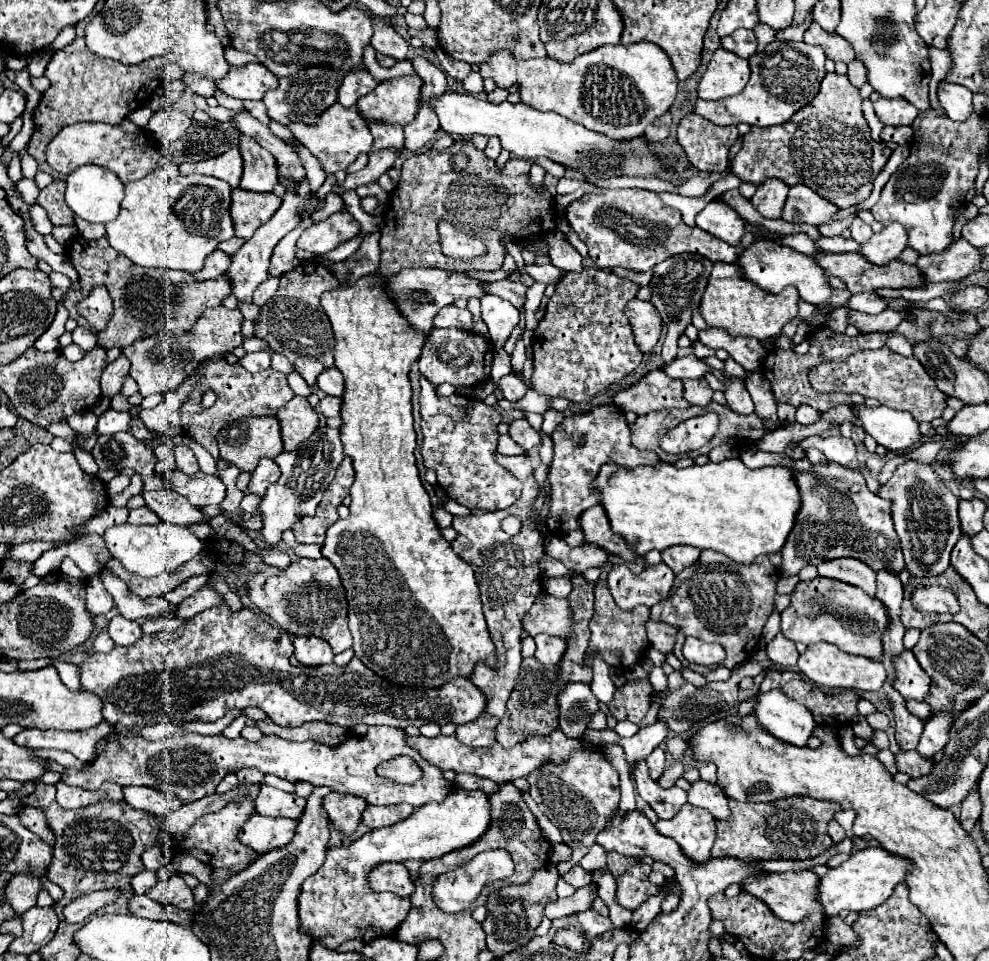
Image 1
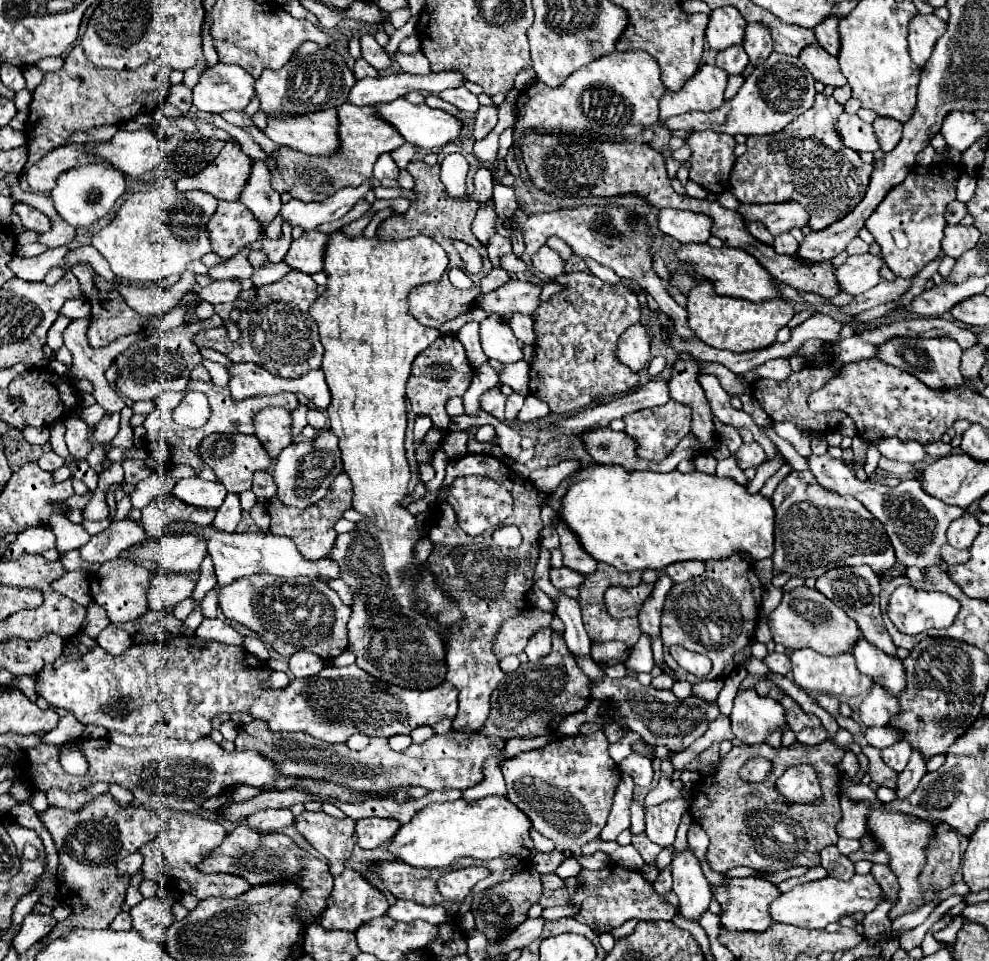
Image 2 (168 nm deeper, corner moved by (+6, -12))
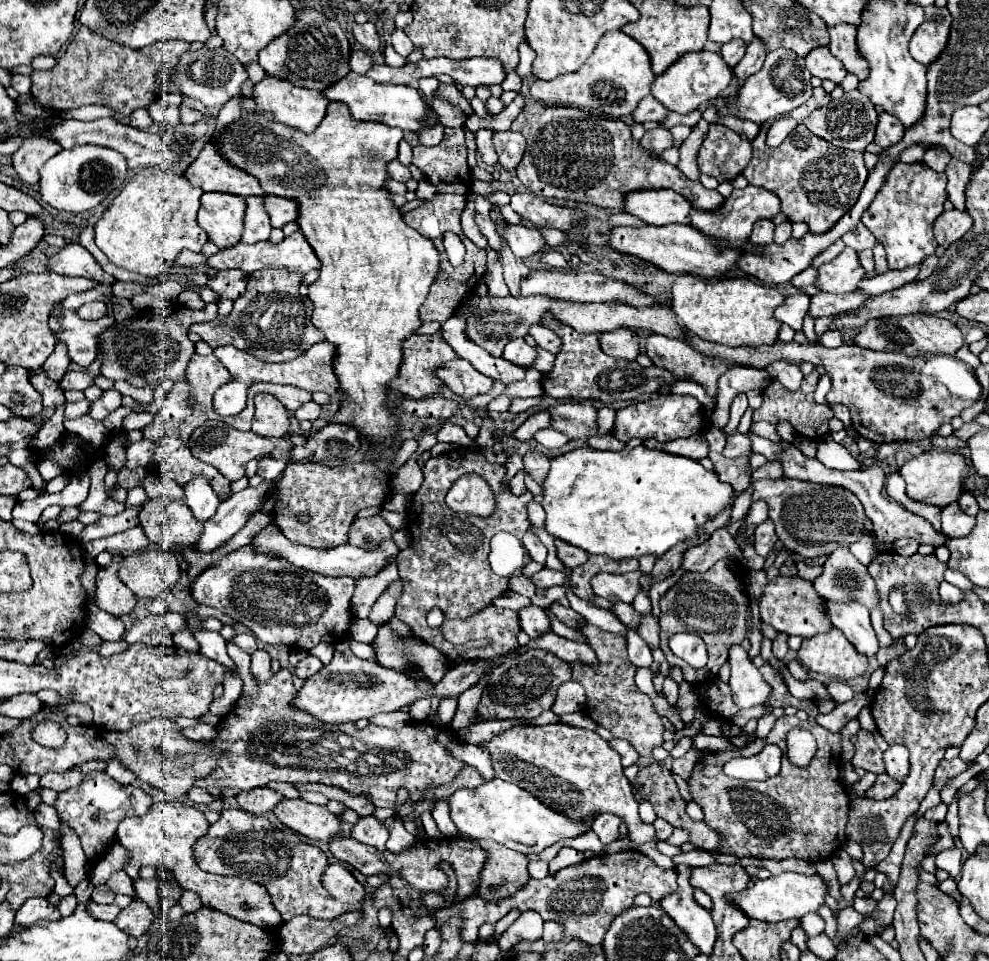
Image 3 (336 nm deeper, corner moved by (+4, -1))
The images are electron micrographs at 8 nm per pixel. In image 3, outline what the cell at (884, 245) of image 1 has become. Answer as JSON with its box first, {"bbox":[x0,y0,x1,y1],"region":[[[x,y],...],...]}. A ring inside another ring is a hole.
{"bbox":[817,247,867,293],"region":[[[845,247],[839,257],[821,265],[817,271],[819,271],[817,285],[821,287],[821,291],[827,291],[827,293],[855,291],[867,273],[861,267],[857,251],[851,247]]]}

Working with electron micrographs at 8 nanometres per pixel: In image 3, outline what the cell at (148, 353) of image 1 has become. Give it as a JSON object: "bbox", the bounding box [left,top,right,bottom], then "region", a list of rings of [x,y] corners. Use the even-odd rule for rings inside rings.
{"bbox":[99,303,217,385],"region":[[[209,303],[201,311],[175,305],[175,309],[167,317],[159,317],[159,309],[155,309],[151,313],[137,317],[131,325],[123,329],[117,329],[117,325],[113,325],[99,335],[99,341],[105,343],[107,347],[101,373],[111,381],[129,381],[131,377],[141,377],[147,381],[147,385],[153,385],[163,377],[173,377],[167,375],[167,369],[169,373],[183,373],[187,369],[191,355],[195,353],[195,345],[187,339],[189,325],[197,321],[211,321],[215,317],[217,317],[217,303]]]}

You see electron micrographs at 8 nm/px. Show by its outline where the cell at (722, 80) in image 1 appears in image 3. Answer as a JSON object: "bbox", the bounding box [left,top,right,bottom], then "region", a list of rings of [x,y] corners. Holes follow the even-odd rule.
{"bbox":[651,51,731,113],"region":[[[699,51],[699,53],[687,53],[679,61],[675,61],[663,75],[655,77],[651,85],[651,95],[659,99],[669,111],[675,113],[691,113],[695,111],[703,101],[715,99],[721,95],[721,91],[731,81],[731,69],[723,61],[721,55],[711,51]]]}

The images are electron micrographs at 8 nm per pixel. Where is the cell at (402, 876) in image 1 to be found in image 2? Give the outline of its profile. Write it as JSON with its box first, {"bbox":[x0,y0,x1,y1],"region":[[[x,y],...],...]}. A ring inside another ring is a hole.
{"bbox":[319,868,387,932],"region":[[[345,868],[337,878],[335,878],[335,886],[331,896],[327,898],[327,910],[323,912],[319,924],[325,930],[349,930],[355,932],[359,926],[371,922],[373,918],[381,916],[387,912],[387,900],[383,898],[383,894],[379,890],[375,890],[367,880],[363,880],[363,876],[351,868]]]}

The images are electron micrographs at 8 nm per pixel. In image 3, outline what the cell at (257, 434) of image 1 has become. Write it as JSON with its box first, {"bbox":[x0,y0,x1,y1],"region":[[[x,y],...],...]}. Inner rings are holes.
{"bbox":[189,421,273,481],"region":[[[205,421],[201,427],[197,427],[193,431],[193,435],[189,439],[189,447],[191,447],[191,453],[197,459],[213,465],[229,481],[237,481],[237,479],[241,479],[245,475],[245,465],[249,461],[271,455],[273,441],[255,435],[253,431],[239,431],[239,429],[231,427],[231,425],[225,425],[223,421]]]}

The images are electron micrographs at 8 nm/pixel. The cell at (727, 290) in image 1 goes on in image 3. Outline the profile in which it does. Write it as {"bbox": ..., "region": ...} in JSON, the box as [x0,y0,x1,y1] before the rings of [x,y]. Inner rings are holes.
{"bbox":[671,275,785,347],"region":[[[683,275],[673,283],[671,293],[671,305],[679,321],[705,341],[715,341],[731,347],[771,345],[777,341],[781,323],[775,319],[775,309],[785,301],[785,297],[775,287],[759,285],[743,277],[725,277],[715,283],[691,283],[691,277]]]}

